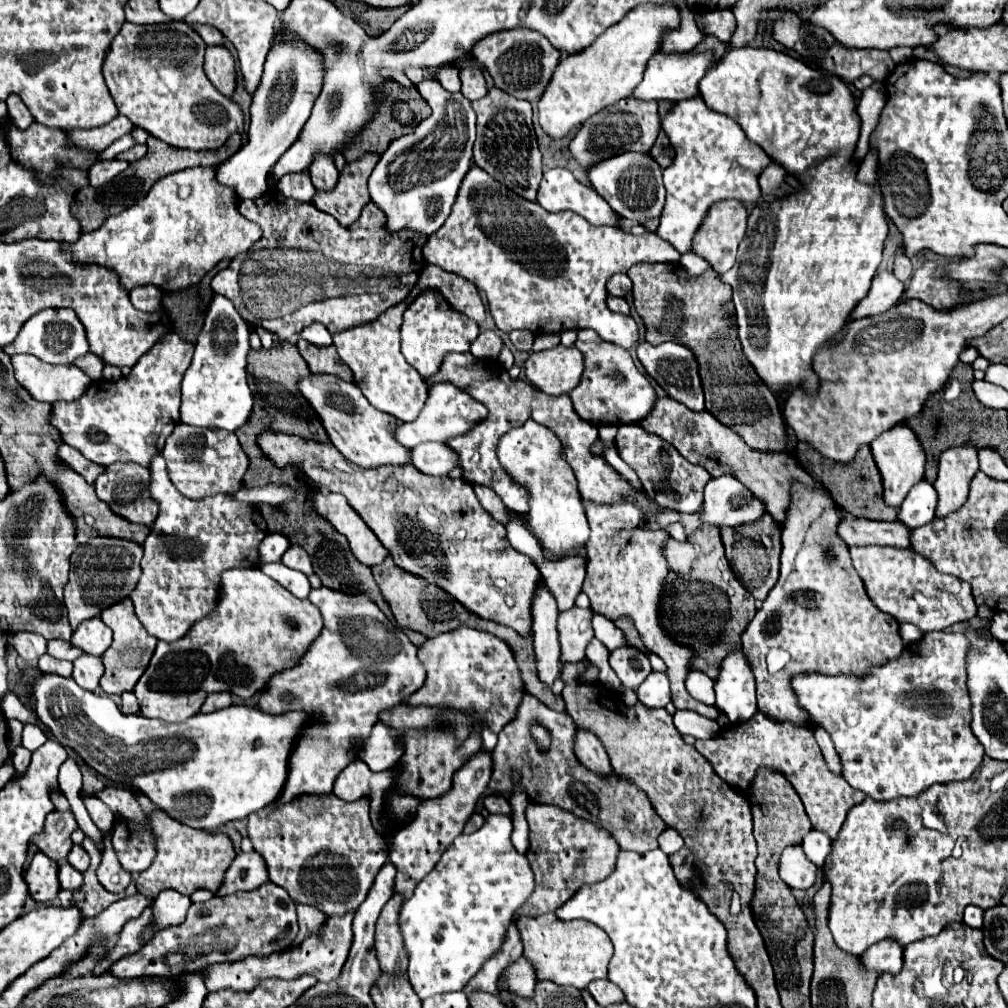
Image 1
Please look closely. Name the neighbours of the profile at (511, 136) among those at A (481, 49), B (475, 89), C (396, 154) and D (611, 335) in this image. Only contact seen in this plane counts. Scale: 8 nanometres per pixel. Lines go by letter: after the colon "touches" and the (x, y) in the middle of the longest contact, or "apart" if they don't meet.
A: touches (513, 95)
B: touches (481, 97)
C: touches (476, 131)
D: touches (503, 184)

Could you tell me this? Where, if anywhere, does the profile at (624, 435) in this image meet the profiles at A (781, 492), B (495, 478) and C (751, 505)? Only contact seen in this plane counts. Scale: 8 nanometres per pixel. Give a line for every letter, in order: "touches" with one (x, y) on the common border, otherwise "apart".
A: touches (675, 448)
B: touches (651, 499)
C: touches (702, 495)

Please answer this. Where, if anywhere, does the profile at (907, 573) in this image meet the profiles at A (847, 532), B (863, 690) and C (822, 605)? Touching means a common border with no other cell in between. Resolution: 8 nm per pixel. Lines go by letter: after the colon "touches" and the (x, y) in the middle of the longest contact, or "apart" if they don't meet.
A: touches (881, 545)
B: touches (934, 630)
C: touches (866, 590)

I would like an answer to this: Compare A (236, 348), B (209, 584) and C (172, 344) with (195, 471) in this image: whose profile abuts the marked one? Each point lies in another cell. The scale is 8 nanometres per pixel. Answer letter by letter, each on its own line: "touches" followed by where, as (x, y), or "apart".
A: touches (206, 427)
B: touches (181, 492)
C: touches (168, 436)

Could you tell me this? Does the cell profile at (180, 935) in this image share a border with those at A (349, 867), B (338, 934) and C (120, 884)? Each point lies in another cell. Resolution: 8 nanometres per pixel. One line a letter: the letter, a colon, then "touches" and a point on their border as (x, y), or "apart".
A: touches (285, 890)
B: touches (245, 958)
C: apart

